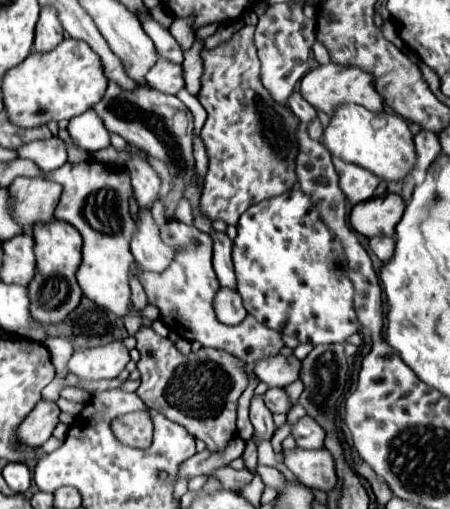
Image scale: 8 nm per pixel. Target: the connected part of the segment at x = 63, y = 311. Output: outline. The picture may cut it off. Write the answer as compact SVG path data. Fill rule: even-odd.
M52 220L48 224L34 224L34 252L36 252L36 276L28 284L30 300L34 302L34 318L42 324L54 324L64 320L82 300L82 288L76 282L76 272L80 266L82 238L80 232L62 220Z

